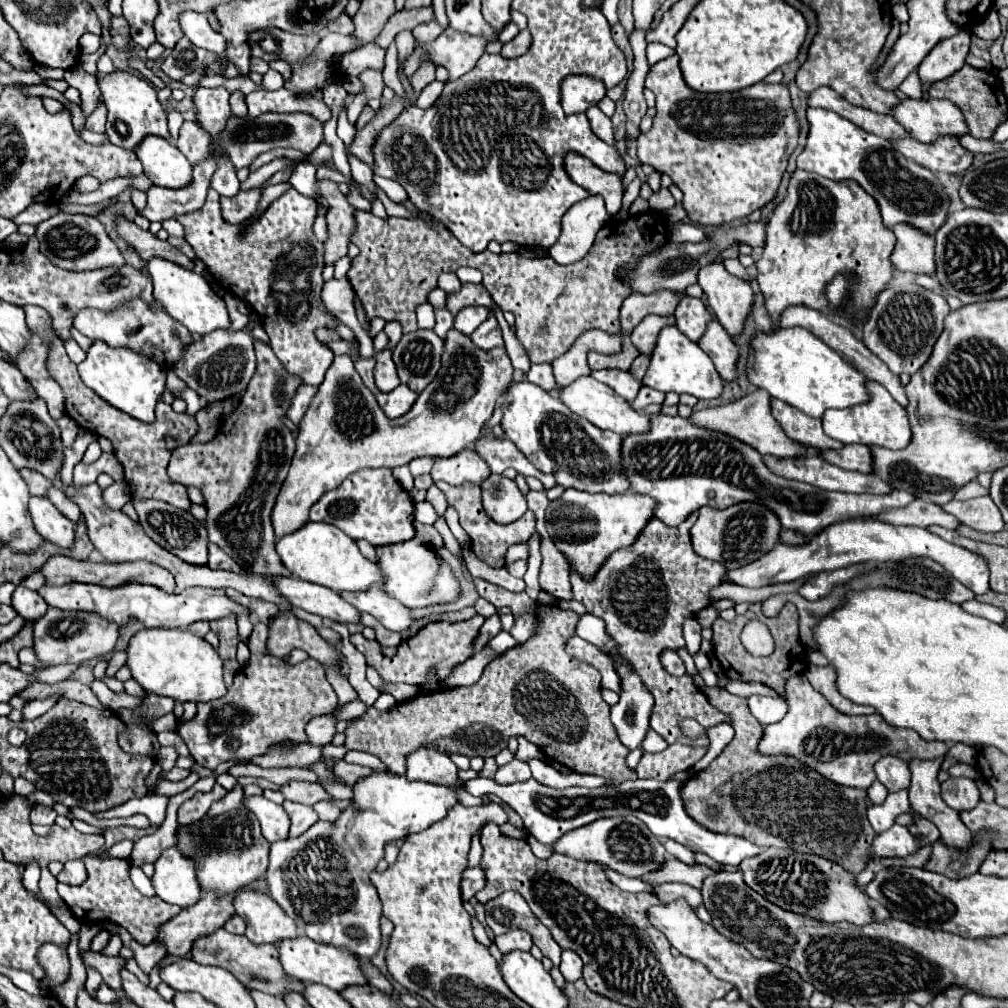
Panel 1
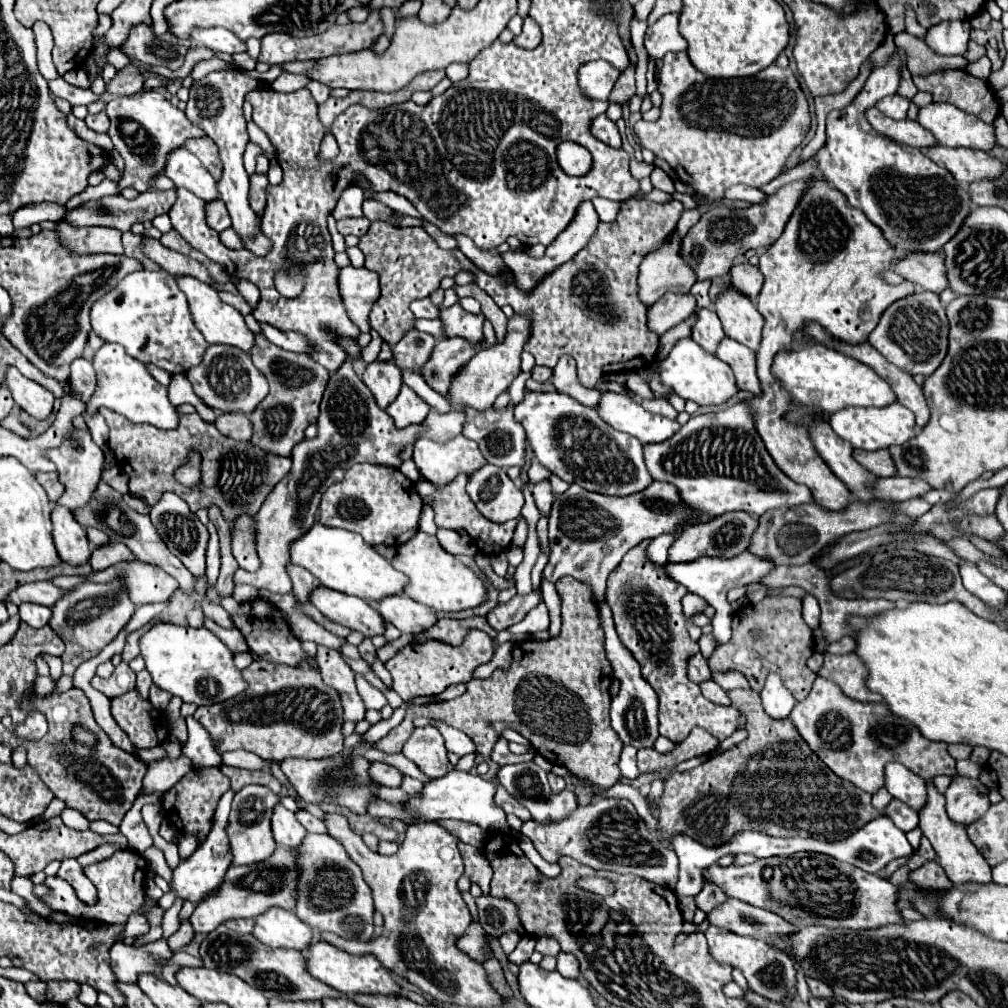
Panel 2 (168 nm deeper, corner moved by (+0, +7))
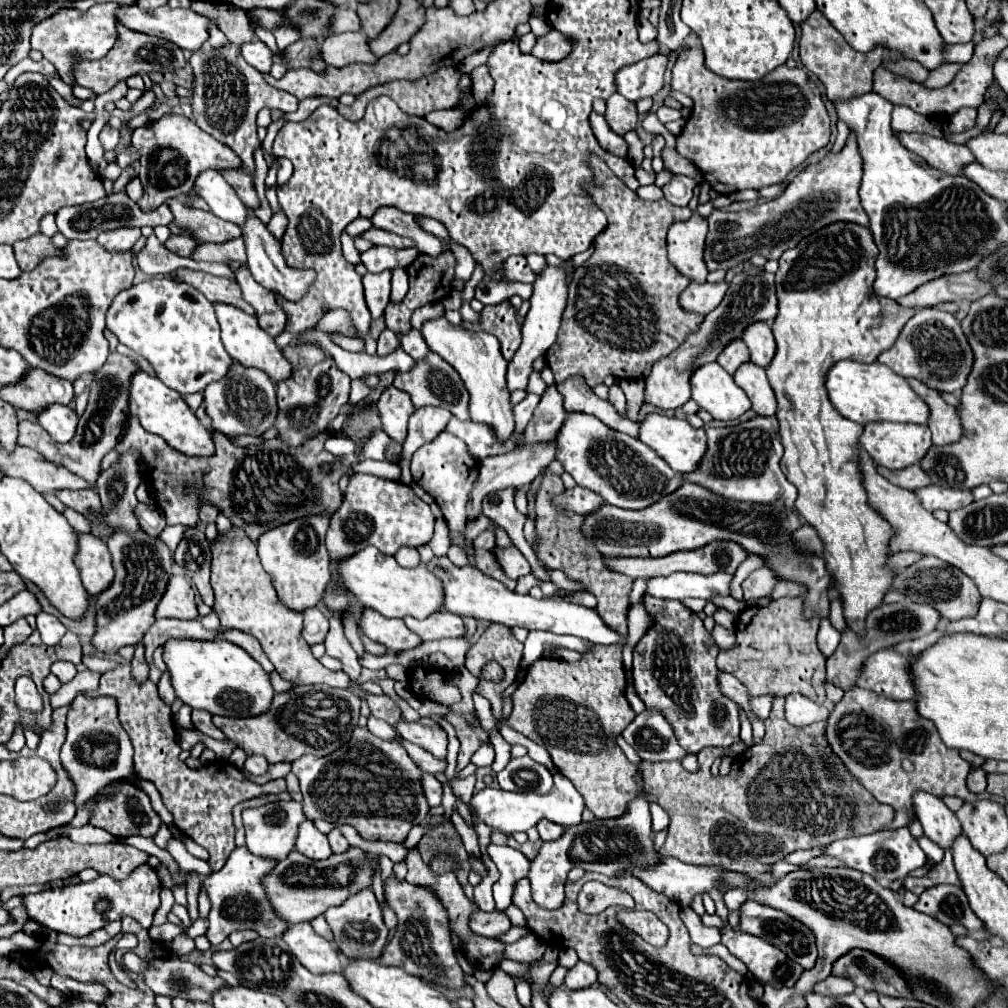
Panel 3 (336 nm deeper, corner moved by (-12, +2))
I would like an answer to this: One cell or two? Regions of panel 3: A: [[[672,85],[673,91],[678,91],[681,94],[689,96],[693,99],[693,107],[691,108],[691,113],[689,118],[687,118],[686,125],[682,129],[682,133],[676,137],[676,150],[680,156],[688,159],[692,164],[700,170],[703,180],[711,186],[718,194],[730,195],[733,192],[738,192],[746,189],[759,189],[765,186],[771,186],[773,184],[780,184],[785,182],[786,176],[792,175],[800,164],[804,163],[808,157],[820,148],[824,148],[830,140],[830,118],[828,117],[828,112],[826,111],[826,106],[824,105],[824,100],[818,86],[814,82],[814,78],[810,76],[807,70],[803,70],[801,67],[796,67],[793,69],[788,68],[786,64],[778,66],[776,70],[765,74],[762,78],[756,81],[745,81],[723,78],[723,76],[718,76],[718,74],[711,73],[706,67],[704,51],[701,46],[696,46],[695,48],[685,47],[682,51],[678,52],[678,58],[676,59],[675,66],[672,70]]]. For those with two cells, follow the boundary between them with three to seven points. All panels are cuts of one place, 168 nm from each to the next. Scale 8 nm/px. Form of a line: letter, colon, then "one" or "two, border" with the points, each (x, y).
A: one

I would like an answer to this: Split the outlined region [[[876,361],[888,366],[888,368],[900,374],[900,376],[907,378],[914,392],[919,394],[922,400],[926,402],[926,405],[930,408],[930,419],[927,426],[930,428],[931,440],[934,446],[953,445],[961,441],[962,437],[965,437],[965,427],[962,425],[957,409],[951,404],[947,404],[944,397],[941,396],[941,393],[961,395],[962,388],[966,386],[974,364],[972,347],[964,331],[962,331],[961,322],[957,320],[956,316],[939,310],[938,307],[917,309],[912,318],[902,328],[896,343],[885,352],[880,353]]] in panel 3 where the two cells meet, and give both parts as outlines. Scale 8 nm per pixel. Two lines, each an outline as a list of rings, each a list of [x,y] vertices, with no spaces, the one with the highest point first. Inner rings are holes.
[[[938,307],[917,309],[902,328],[896,343],[880,353],[876,361],[907,379],[916,379],[937,392],[961,395],[974,364],[972,347],[961,322]]]
[[[908,379],[908,383],[930,408],[927,426],[931,431],[933,445],[947,446],[961,441],[962,437],[965,437],[965,427],[962,425],[957,409],[945,402],[941,392],[925,386],[923,382]]]

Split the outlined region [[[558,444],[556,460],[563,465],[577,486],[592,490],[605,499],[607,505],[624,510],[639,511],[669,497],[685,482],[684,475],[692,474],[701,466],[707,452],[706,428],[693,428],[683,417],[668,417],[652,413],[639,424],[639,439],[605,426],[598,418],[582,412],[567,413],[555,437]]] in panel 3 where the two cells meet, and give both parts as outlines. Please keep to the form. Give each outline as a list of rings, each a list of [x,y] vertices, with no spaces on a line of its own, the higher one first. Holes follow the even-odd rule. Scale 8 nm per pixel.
[[[582,412],[567,413],[555,437],[558,444],[556,460],[563,465],[577,486],[592,490],[605,499],[607,505],[639,511],[669,497],[685,482],[684,475],[675,472],[640,439],[605,426],[598,418]]]
[[[652,413],[639,424],[639,439],[660,455],[660,458],[683,475],[692,474],[701,466],[702,458],[707,452],[706,428],[693,428],[683,417],[668,417]]]

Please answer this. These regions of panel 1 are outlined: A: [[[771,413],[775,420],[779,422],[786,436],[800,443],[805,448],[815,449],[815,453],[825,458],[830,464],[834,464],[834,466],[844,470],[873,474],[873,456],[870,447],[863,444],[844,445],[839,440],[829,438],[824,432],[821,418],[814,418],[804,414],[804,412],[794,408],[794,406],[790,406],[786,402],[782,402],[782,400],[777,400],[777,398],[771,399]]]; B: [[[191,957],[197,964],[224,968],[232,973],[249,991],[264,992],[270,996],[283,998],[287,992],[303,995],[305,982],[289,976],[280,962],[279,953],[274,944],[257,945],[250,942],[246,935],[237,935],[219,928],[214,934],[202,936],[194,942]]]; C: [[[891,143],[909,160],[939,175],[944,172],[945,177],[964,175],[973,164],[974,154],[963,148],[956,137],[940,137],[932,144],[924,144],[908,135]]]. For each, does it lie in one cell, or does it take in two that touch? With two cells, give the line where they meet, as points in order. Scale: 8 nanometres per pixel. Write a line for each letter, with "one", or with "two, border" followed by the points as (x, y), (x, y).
A: two, border (845, 445), (840, 449), (825, 449), (818, 454)
B: one
C: one

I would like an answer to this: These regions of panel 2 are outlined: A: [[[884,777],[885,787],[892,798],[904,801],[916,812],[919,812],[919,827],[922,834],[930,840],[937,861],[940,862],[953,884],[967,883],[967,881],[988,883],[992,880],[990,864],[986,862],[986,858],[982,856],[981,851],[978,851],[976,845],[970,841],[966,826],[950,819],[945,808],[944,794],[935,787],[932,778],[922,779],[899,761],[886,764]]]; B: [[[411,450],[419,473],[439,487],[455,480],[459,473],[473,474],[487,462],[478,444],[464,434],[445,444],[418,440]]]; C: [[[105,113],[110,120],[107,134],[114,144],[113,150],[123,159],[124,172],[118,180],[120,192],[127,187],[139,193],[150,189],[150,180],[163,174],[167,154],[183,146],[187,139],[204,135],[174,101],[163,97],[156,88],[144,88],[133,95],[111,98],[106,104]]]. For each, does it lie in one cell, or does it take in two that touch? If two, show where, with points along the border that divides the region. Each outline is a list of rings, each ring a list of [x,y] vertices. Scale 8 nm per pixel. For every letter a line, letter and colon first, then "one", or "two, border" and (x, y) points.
A: two, border (925, 780), (926, 796), (919, 812)
B: one
C: one

